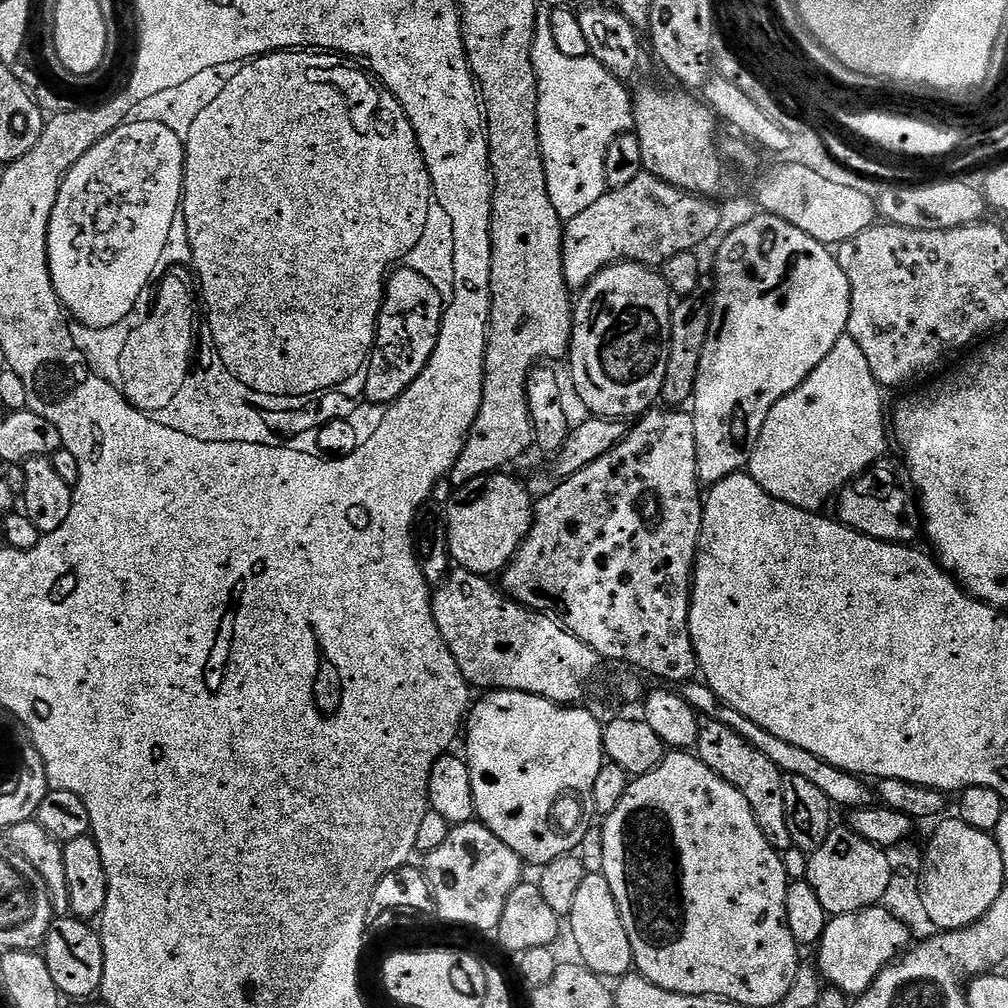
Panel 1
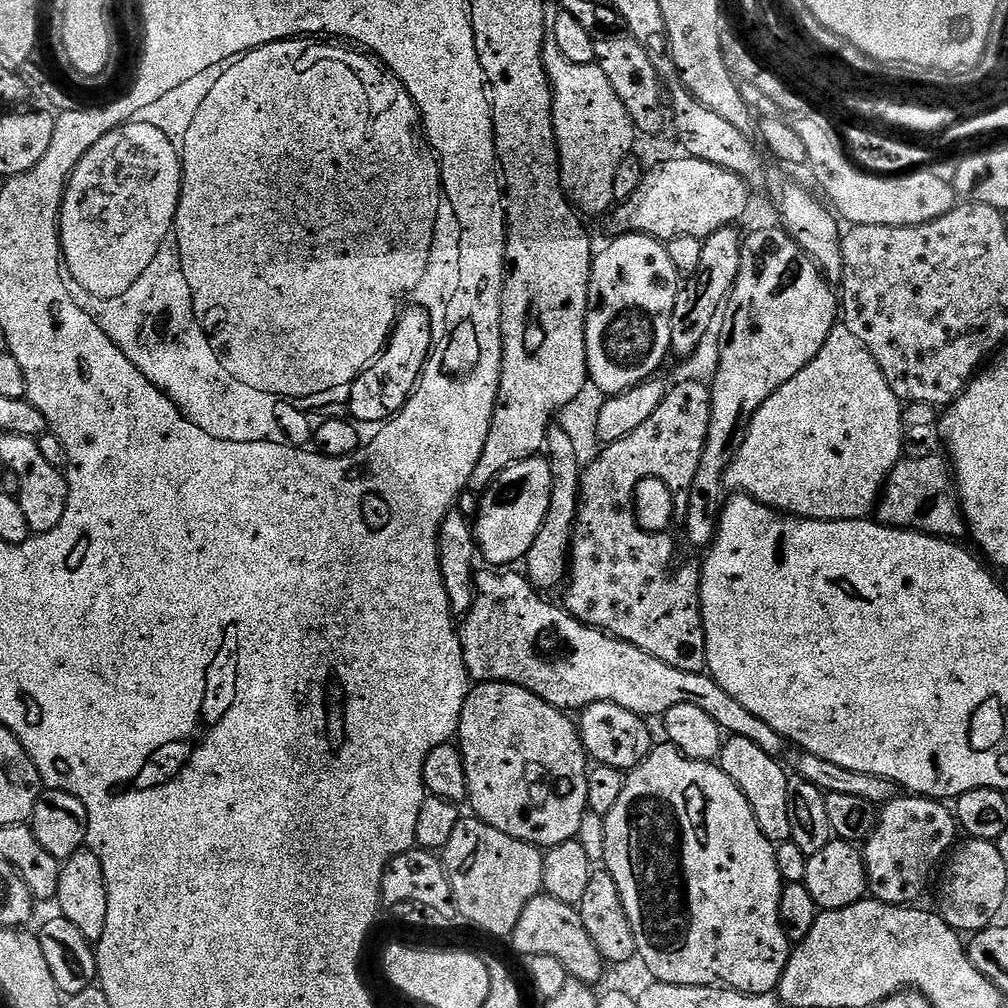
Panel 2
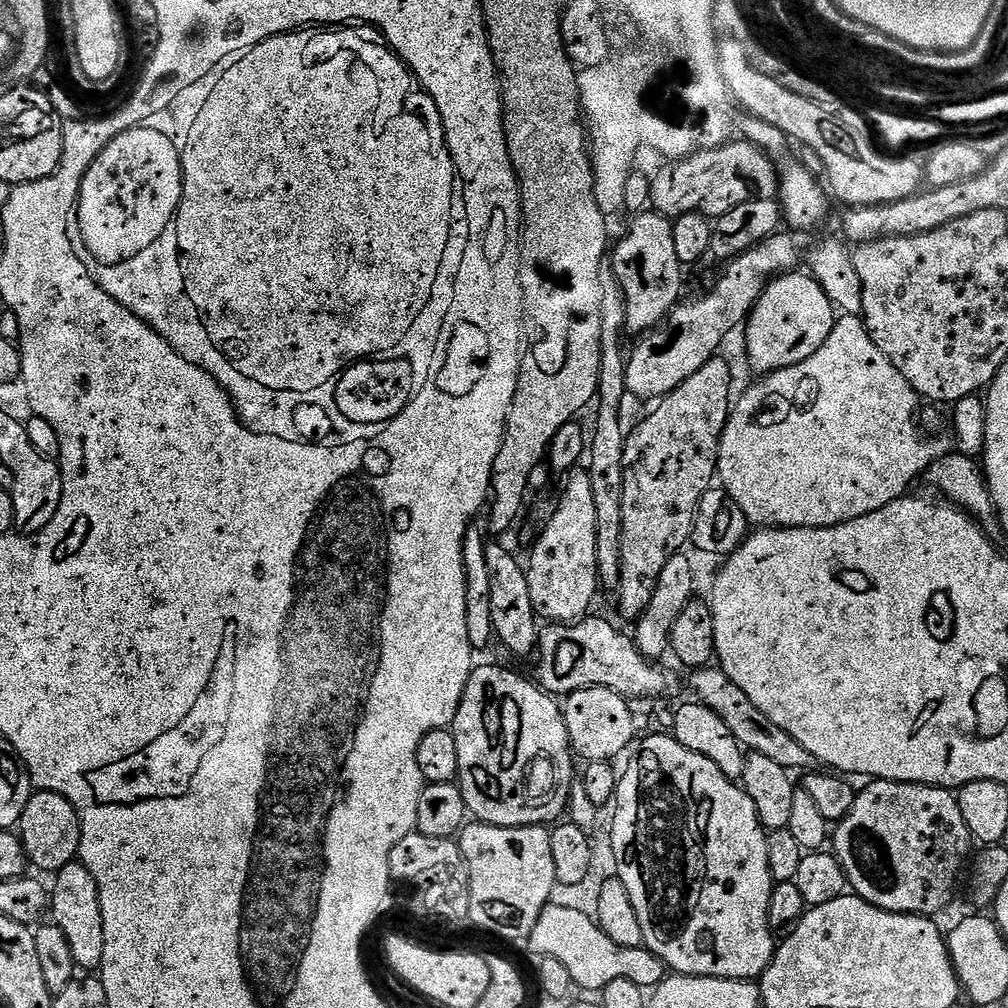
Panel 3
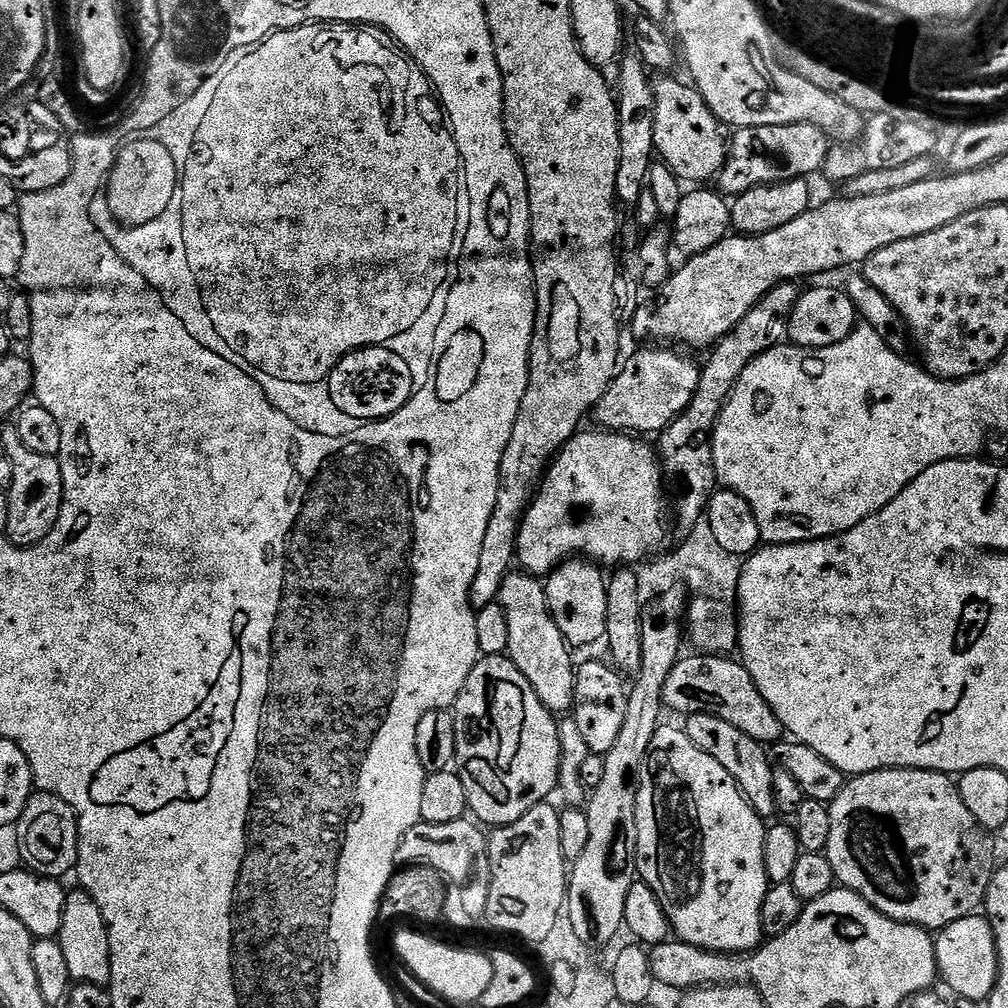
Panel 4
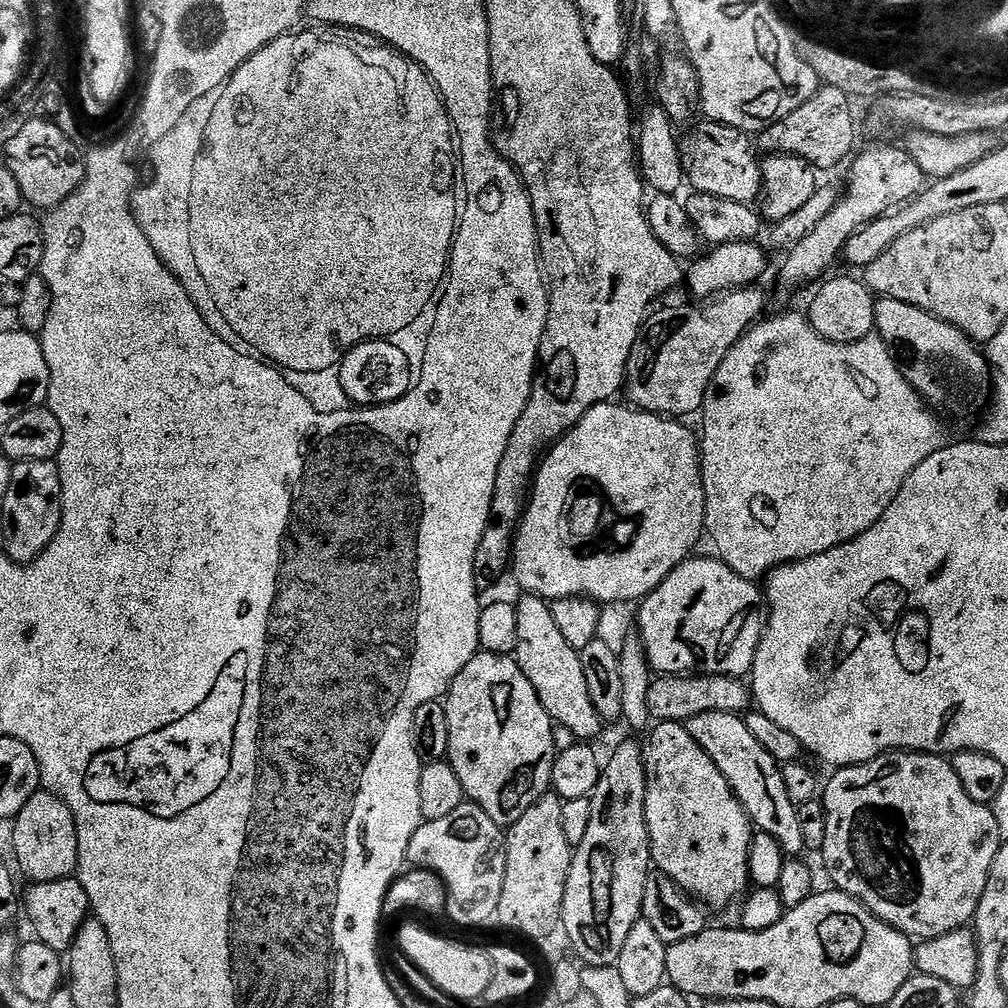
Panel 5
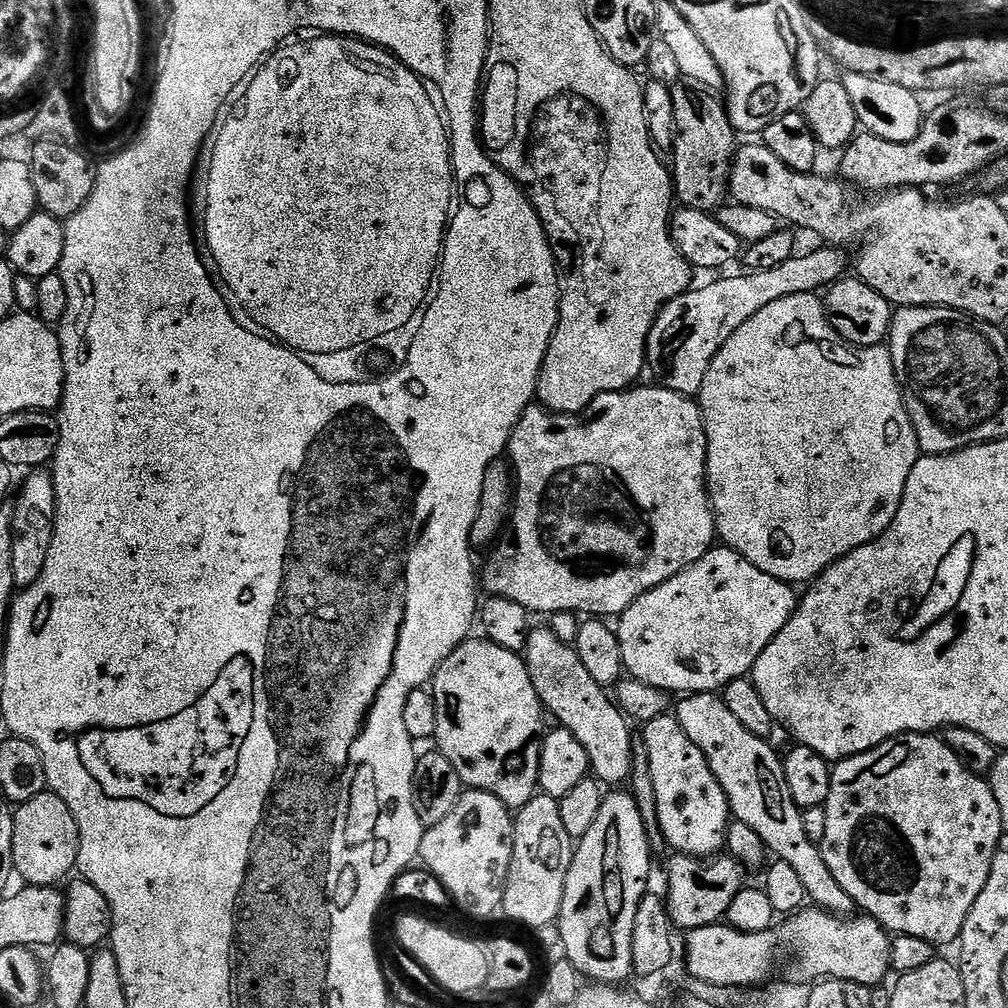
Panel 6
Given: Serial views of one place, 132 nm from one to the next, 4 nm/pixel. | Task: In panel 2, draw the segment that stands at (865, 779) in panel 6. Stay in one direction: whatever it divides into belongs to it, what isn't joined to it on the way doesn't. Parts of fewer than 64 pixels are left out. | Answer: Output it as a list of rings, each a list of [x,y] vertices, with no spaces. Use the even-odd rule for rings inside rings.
[[[900,794],[879,809],[876,829],[863,841],[868,892],[884,904],[911,905],[924,892],[936,867],[953,851],[958,838],[953,809],[927,796]]]

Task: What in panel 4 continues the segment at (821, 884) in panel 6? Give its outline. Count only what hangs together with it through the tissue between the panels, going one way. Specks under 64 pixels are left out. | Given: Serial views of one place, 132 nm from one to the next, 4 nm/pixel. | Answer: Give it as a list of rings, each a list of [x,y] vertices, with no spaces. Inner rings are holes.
[[[694,714],[687,717],[686,731],[694,746],[706,750],[706,754],[710,754],[710,758],[714,758],[714,762],[718,762],[718,766],[722,766],[722,770],[726,770],[730,778],[734,778],[734,782],[740,787],[740,793],[748,799],[752,809],[761,818],[777,815],[772,778],[774,764],[769,753],[768,756],[764,753],[767,752],[765,745],[754,742],[754,738],[742,734],[742,730],[730,726],[730,722],[722,722],[722,718],[714,718],[710,714]]]

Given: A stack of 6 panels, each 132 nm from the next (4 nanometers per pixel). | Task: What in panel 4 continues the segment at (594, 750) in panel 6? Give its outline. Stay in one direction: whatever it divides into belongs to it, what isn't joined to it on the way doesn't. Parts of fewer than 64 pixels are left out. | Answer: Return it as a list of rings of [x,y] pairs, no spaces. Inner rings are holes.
[[[513,570],[502,582],[499,603],[506,610],[506,622],[510,626],[508,659],[522,670],[522,678],[530,682],[534,694],[553,714],[571,713],[574,702],[577,665],[572,664],[573,649],[568,639],[558,630],[558,622],[550,614],[550,606],[544,589],[545,581],[523,570]]]

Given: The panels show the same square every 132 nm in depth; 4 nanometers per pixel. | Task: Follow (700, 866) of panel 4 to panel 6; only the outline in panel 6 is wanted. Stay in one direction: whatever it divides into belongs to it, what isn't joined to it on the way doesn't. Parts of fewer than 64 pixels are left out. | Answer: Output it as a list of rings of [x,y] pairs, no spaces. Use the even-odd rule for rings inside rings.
[[[672,714],[654,718],[654,722],[643,725],[642,732],[644,745],[650,754],[650,778],[654,778],[658,822],[665,845],[681,856],[715,857],[726,844],[730,809],[726,794],[718,778],[714,778],[702,750],[690,742],[686,730],[682,730]]]

